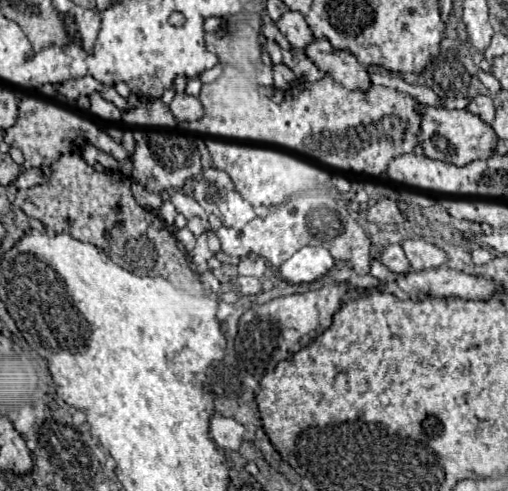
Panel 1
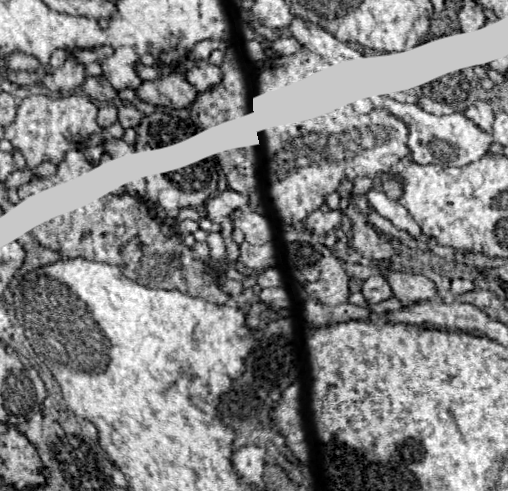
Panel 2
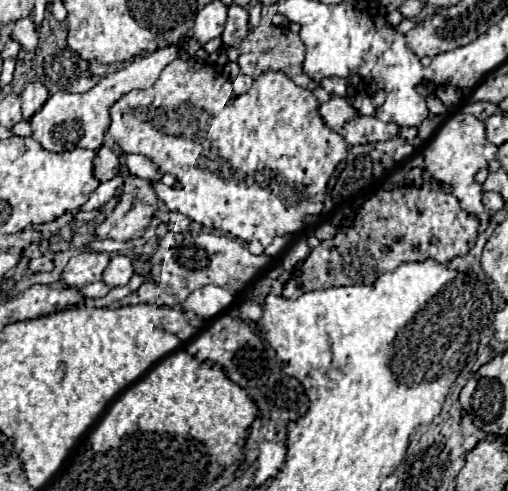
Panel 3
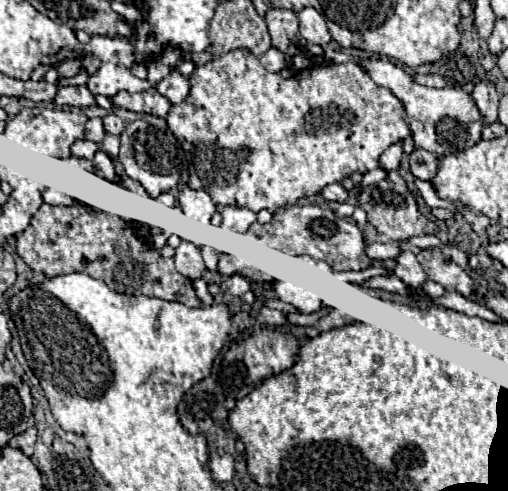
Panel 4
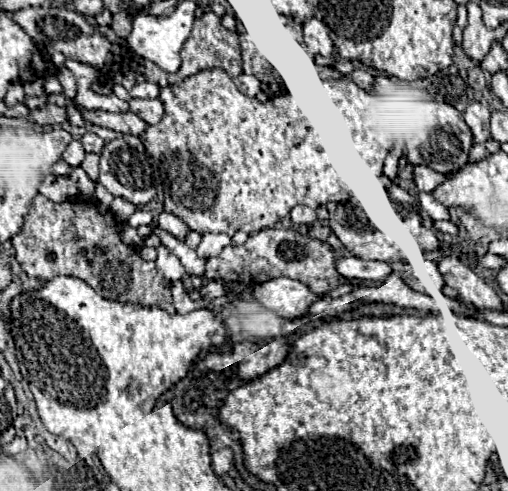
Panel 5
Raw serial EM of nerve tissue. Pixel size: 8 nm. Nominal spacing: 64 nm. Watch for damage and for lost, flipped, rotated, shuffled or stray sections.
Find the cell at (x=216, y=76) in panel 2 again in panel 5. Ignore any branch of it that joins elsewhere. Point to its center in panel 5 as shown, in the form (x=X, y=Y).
(x=150, y=111)

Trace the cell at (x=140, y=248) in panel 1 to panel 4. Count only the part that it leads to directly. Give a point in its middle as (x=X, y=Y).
(x=63, y=240)

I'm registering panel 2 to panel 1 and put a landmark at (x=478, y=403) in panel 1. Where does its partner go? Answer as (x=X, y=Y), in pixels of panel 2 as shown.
(x=464, y=425)

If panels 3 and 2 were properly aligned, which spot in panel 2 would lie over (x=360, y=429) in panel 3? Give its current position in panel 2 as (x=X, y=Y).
(x=154, y=437)

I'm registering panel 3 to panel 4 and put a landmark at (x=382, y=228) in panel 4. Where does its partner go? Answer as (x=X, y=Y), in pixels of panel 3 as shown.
(x=140, y=234)

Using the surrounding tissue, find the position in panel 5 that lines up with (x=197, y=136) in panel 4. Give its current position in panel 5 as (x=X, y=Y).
(x=177, y=154)

